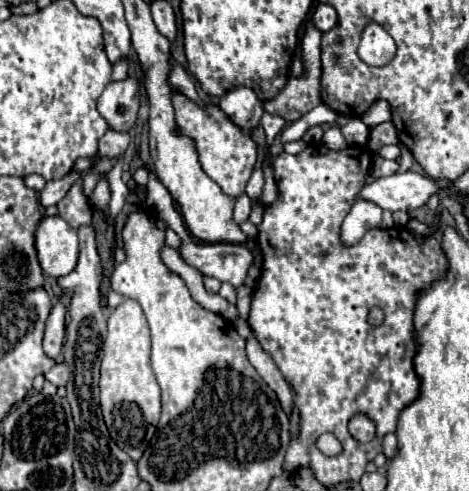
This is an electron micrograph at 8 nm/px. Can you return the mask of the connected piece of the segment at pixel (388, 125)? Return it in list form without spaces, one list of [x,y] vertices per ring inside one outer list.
[[[384,122],[384,124],[380,124],[380,126],[376,126],[376,128],[372,128],[372,132],[370,132],[370,150],[372,152],[376,152],[380,146],[384,146],[384,144],[396,144],[398,140],[396,140],[396,130],[394,130],[394,124],[392,122]]]

